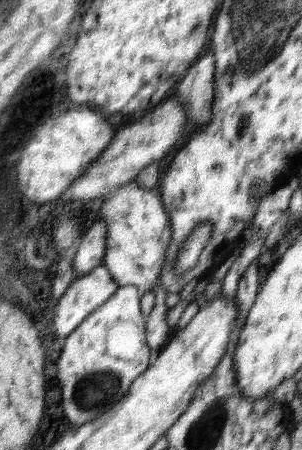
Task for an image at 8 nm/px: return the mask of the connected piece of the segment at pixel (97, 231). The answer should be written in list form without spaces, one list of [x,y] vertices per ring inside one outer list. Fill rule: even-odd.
[[[94,221],[92,227],[84,234],[82,243],[73,257],[73,272],[76,278],[90,274],[105,261],[108,245],[108,227],[105,221]]]

